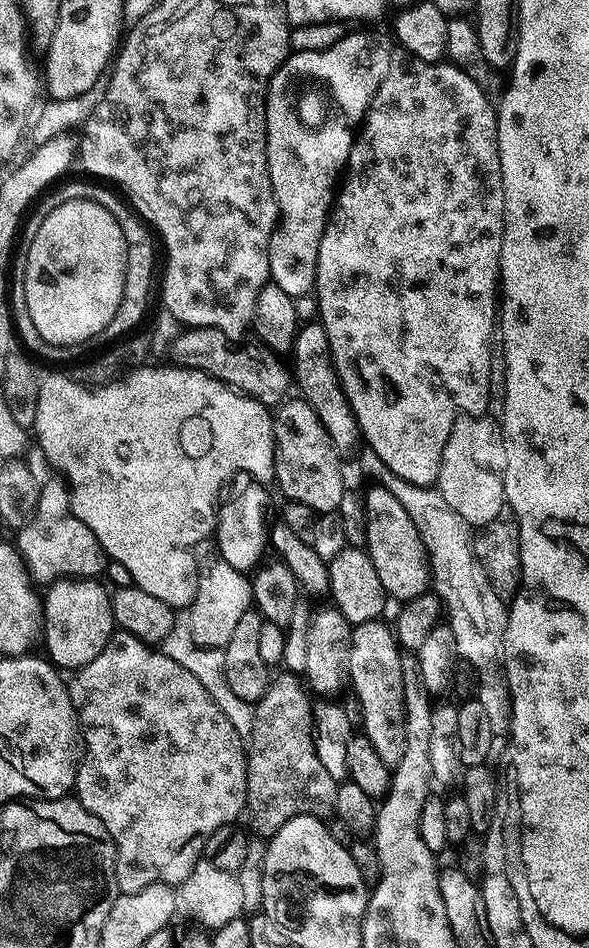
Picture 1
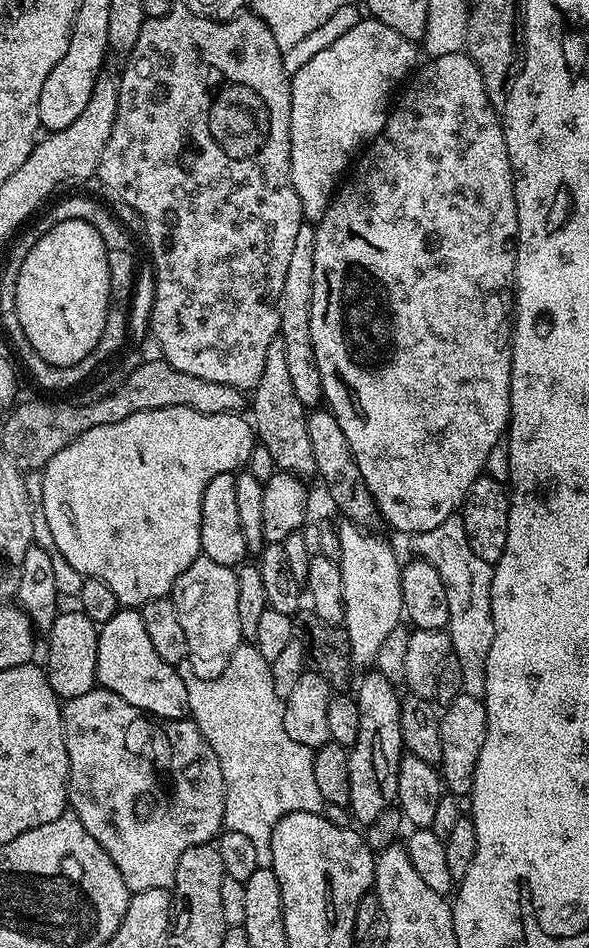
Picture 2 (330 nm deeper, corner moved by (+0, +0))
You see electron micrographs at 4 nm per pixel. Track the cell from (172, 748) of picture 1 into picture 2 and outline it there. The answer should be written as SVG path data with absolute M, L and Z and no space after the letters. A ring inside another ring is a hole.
M99 686L67 701L62 711L71 811L110 854L128 889L171 889L176 882L178 858L190 846L215 841L224 828L224 779L210 742L190 718L161 722Z

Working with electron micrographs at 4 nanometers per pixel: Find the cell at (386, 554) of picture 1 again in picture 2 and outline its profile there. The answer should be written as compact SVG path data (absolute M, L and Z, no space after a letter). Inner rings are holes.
M324 406L309 411L307 417L306 434L310 434L310 450L316 463L316 472L324 479L329 498L340 507L339 515L365 529L375 529L375 524L379 525L382 517L362 478L362 470L358 470L358 462L346 442L346 434L342 434L342 426L338 426L338 418L334 418L334 414Z

